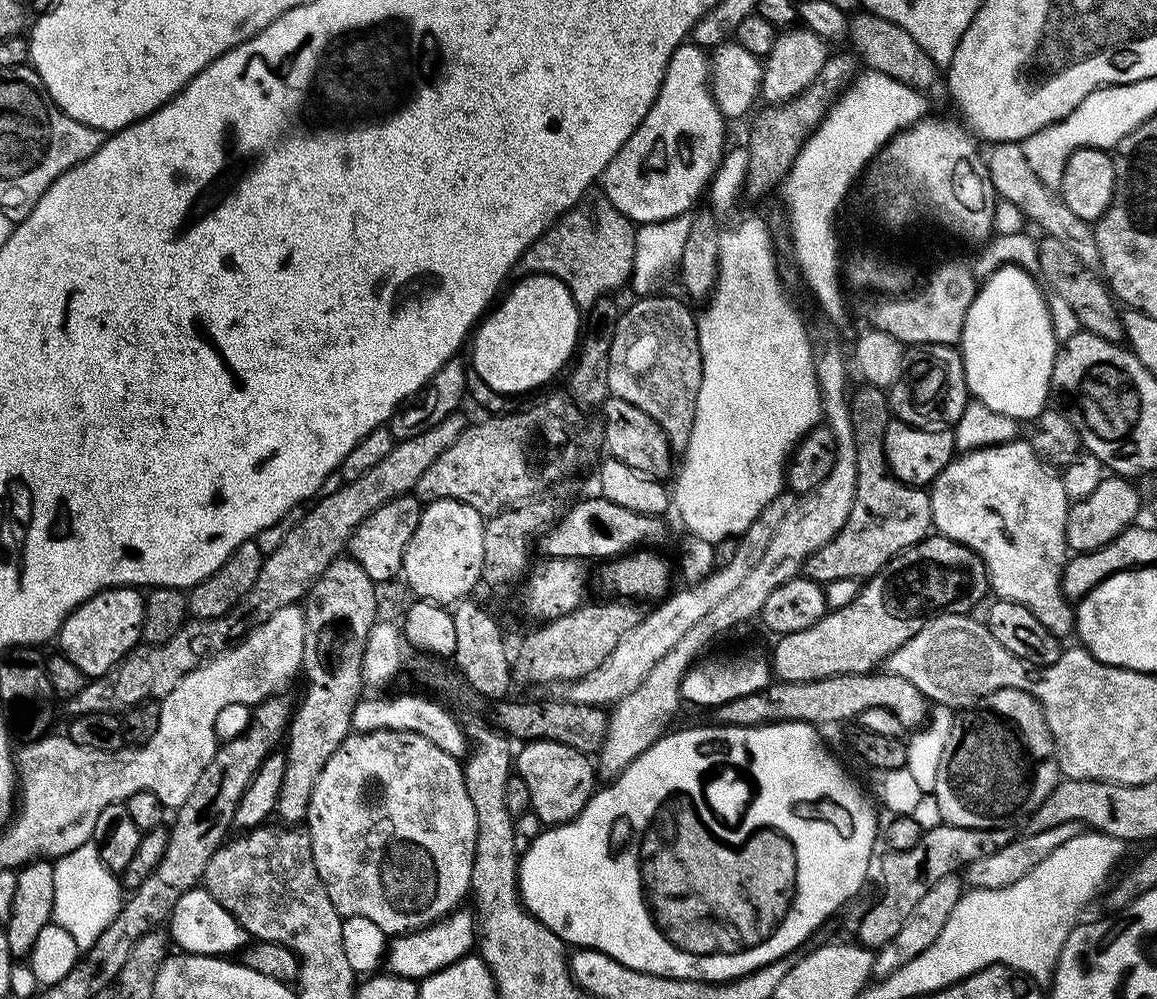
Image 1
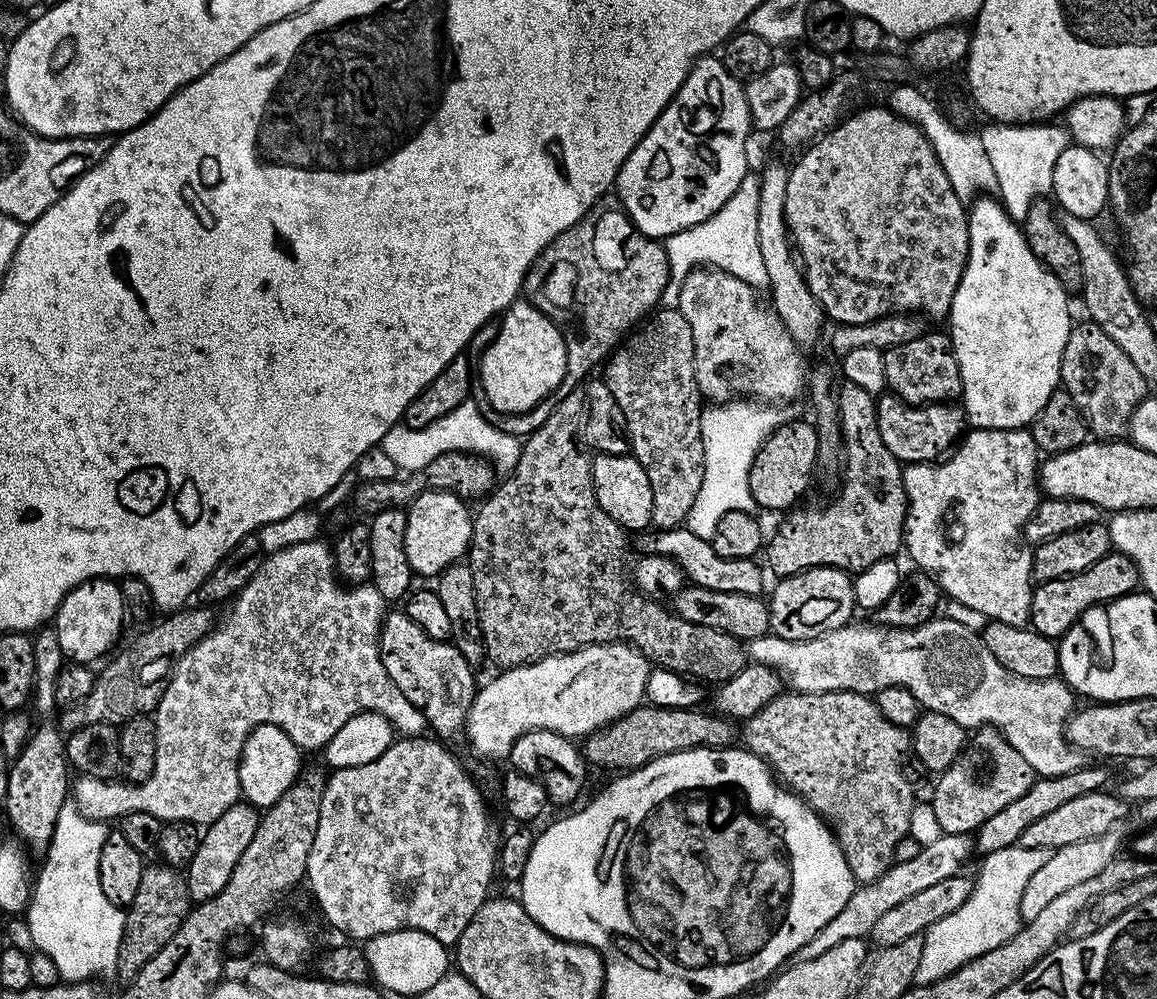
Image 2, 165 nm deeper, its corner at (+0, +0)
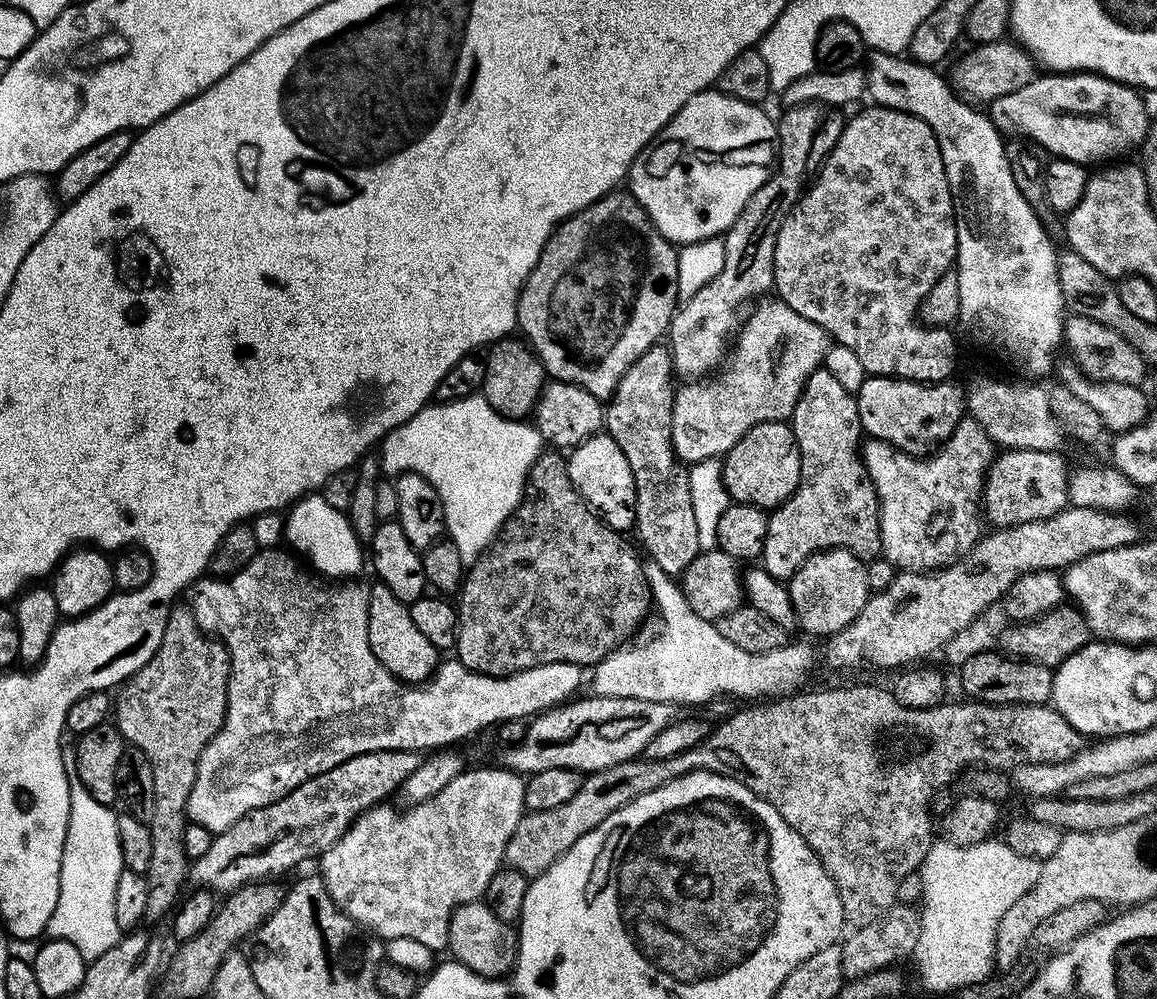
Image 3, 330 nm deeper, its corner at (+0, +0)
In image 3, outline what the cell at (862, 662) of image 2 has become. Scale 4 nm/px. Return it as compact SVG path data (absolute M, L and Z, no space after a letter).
M645 563L644 577L652 592L655 615L656 612L660 615L660 625L649 636L641 635L635 643L619 645L595 665L591 688L595 695L642 698L673 706L728 698L724 696L776 698L797 691L811 674L810 645L789 642L778 646L778 650L766 650L766 654L750 654L750 650L741 650L734 642L722 638L713 621L698 618L686 602L679 583L658 565Z

